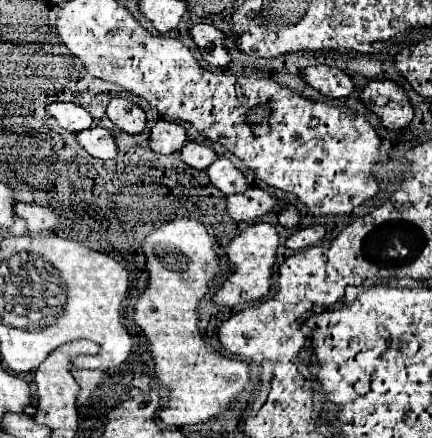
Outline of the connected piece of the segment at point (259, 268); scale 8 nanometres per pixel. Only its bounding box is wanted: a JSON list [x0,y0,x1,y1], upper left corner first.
[211,223,279,307]

